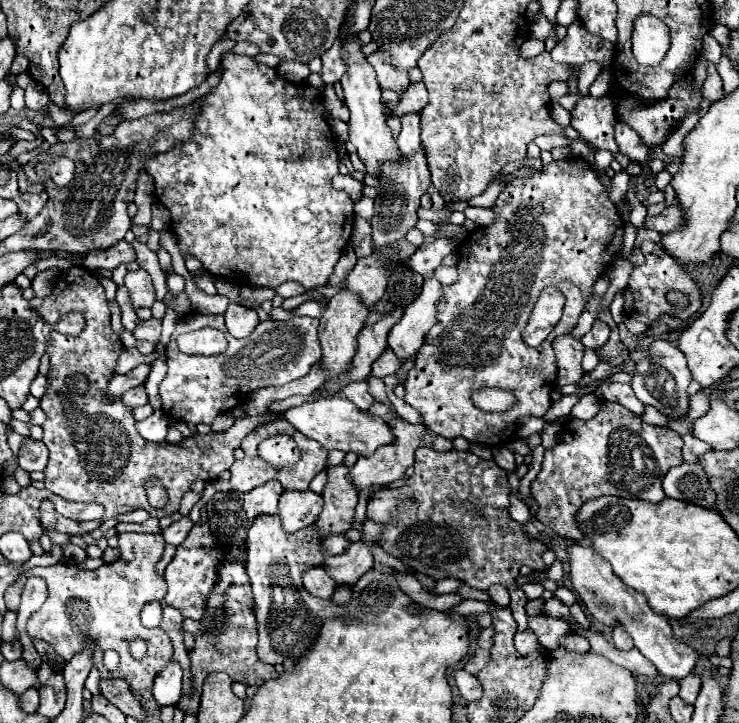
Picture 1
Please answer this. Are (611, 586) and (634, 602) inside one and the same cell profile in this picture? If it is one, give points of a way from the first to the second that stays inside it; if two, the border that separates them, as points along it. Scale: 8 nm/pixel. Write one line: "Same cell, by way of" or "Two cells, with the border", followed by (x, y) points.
Same cell, by way of (621, 595)

